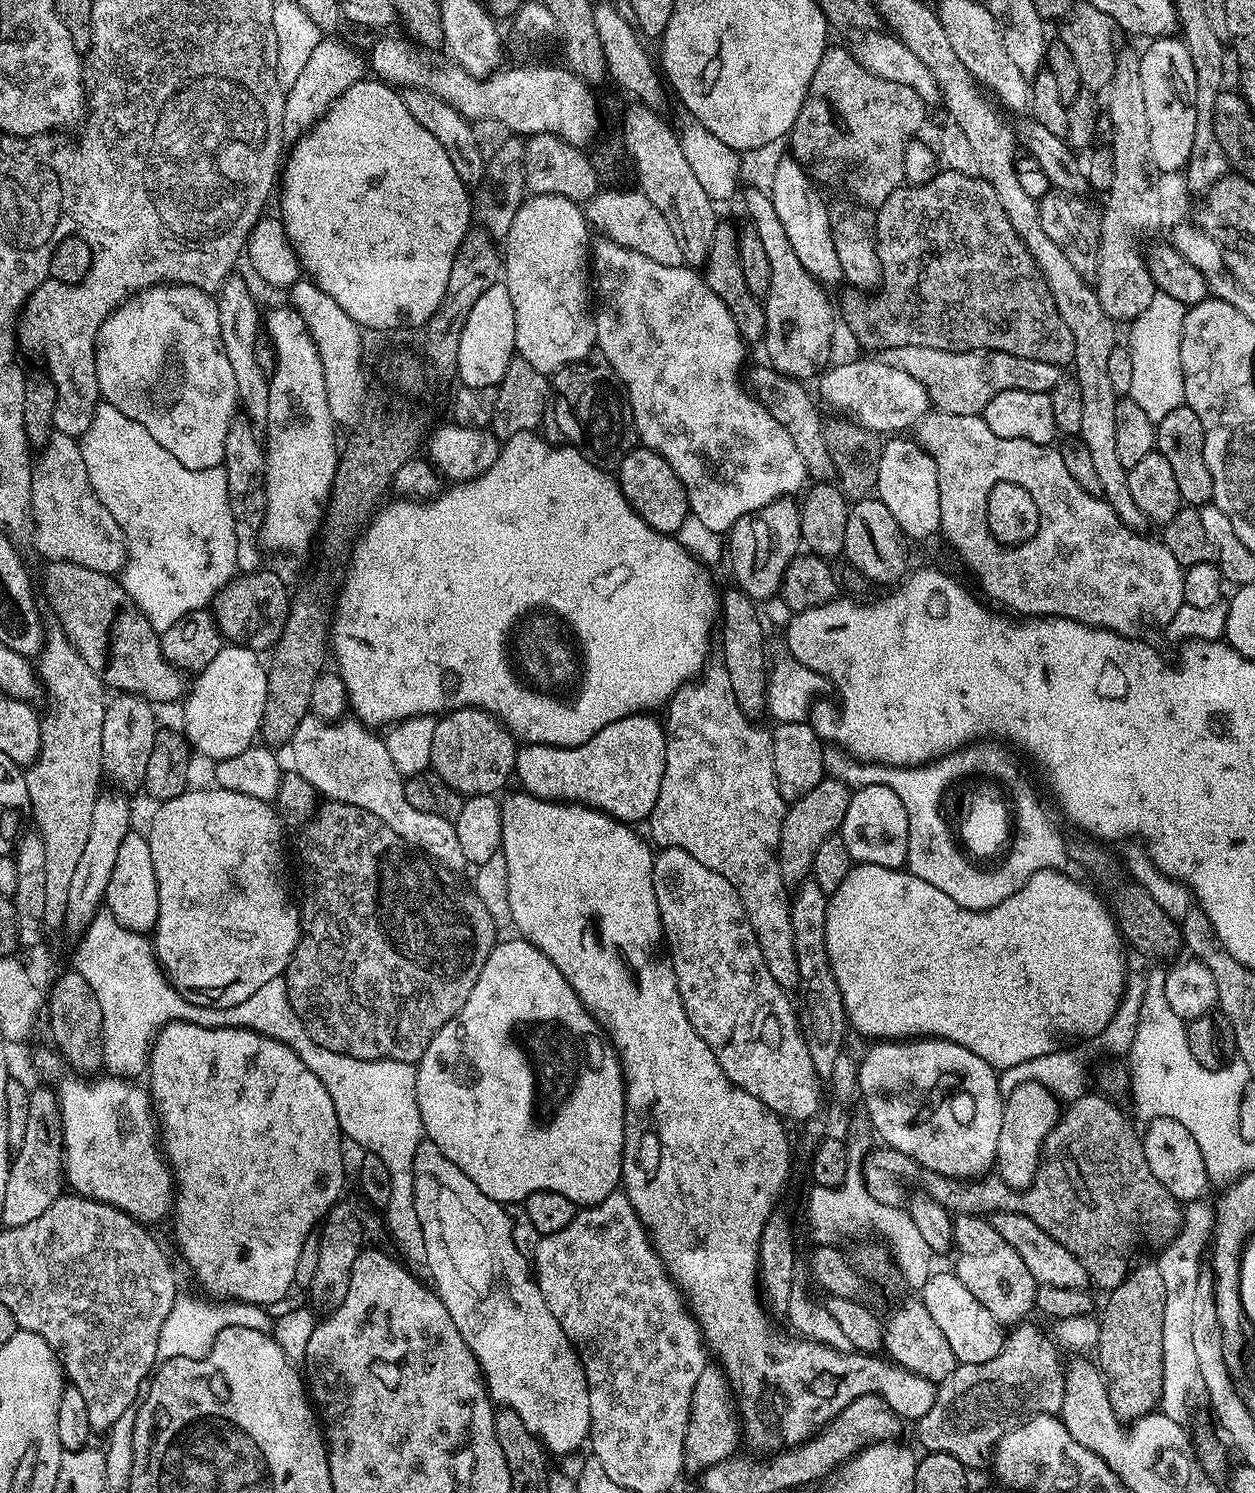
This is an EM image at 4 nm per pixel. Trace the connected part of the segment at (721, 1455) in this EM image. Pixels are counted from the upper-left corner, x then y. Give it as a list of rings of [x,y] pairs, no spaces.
[[[706,1364],[694,1384],[691,1395],[691,1414],[683,1442],[683,1471],[688,1475],[703,1474],[712,1465],[729,1459],[735,1452],[738,1426],[730,1399],[730,1386],[724,1371],[716,1364]]]

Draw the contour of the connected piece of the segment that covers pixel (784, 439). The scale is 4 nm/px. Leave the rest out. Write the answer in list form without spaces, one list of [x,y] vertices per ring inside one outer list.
[[[613,242],[605,243],[600,248],[600,256],[593,255],[590,260],[591,267],[594,269],[594,296],[595,299],[596,296],[600,299],[600,305],[595,305],[594,308],[596,348],[599,355],[604,356],[606,362],[610,362],[610,366],[614,366],[614,374],[618,374],[618,378],[624,383],[624,391],[627,392],[632,407],[632,424],[636,428],[639,443],[643,447],[654,450],[662,458],[666,458],[666,462],[670,462],[674,474],[678,474],[686,490],[688,507],[694,519],[702,522],[712,532],[727,534],[731,532],[734,522],[738,522],[738,518],[762,510],[762,506],[787,497],[789,494],[796,494],[792,492],[799,493],[805,487],[804,480],[809,479],[806,466],[802,462],[802,454],[798,454],[798,446],[794,446],[790,434],[786,434],[786,430],[770,414],[770,410],[766,410],[760,404],[746,387],[745,381],[744,384],[740,381],[740,367],[744,364],[746,341],[740,335],[730,310],[726,310],[726,302],[722,302],[722,298],[718,298],[718,294],[710,290],[703,275],[695,267],[662,266],[662,262],[654,262],[654,258],[646,258],[632,248],[624,248],[623,245]]]

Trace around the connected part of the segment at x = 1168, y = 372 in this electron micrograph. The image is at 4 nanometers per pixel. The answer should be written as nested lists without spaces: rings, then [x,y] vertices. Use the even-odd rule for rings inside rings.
[[[1157,292],[1154,298],[1150,298],[1150,306],[1138,314],[1136,320],[1131,321],[1128,332],[1126,346],[1130,350],[1130,362],[1134,362],[1134,378],[1130,382],[1132,387],[1130,399],[1138,402],[1142,410],[1146,410],[1146,415],[1155,421],[1166,418],[1170,410],[1178,410],[1184,404],[1184,375],[1182,374],[1182,358],[1180,357],[1180,347],[1182,346],[1182,322],[1186,305],[1178,302],[1178,298],[1170,298],[1170,294]]]

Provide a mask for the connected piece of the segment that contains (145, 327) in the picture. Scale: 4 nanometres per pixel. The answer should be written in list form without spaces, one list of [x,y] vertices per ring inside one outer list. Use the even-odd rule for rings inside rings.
[[[174,284],[145,288],[127,297],[105,318],[104,324],[96,336],[95,385],[103,403],[122,410],[122,414],[126,414],[126,418],[146,426],[146,430],[150,430],[150,434],[154,434],[154,438],[158,438],[158,442],[162,446],[166,446],[166,450],[170,450],[170,454],[174,454],[174,458],[178,458],[178,462],[182,462],[182,466],[186,466],[190,470],[202,470],[218,468],[223,465],[226,434],[233,416],[238,412],[238,397],[234,386],[234,369],[230,367],[230,362],[226,358],[226,350],[220,333],[220,306],[213,293],[204,292],[201,288],[195,288],[189,284]]]

